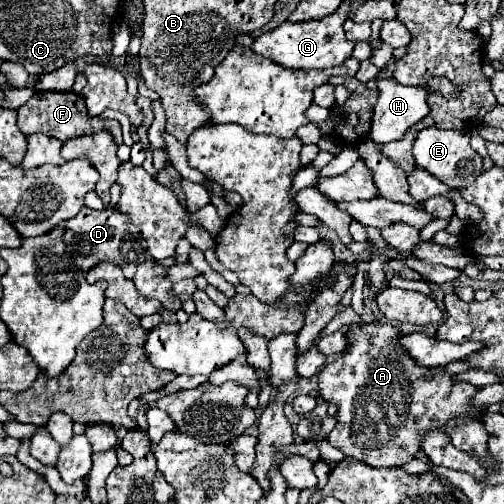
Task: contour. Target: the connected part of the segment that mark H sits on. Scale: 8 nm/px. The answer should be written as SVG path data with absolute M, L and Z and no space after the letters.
M384 77L384 79L376 79L378 85L378 103L374 107L374 117L372 117L372 129L368 133L368 137L376 143L390 143L394 139L400 139L408 127L412 127L414 123L422 121L428 113L430 107L426 103L426 95L428 91L422 87L410 87L410 85L402 85L398 83L394 77Z

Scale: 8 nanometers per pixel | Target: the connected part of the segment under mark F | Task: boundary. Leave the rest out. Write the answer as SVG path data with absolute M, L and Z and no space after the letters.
M36 91L30 101L26 101L18 109L18 127L24 135L32 133L48 133L48 135L60 135L60 141L68 141L72 137L96 133L100 129L110 129L114 135L114 141L122 145L122 129L116 119L104 121L100 117L88 117L88 109L84 105L84 99L72 91L58 93L58 91Z

